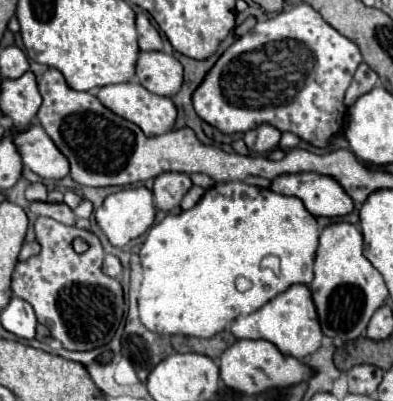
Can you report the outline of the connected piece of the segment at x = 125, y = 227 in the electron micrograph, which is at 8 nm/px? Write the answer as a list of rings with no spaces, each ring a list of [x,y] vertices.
[[[147,187],[111,193],[95,211],[95,219],[111,245],[125,247],[153,225],[153,193]]]

